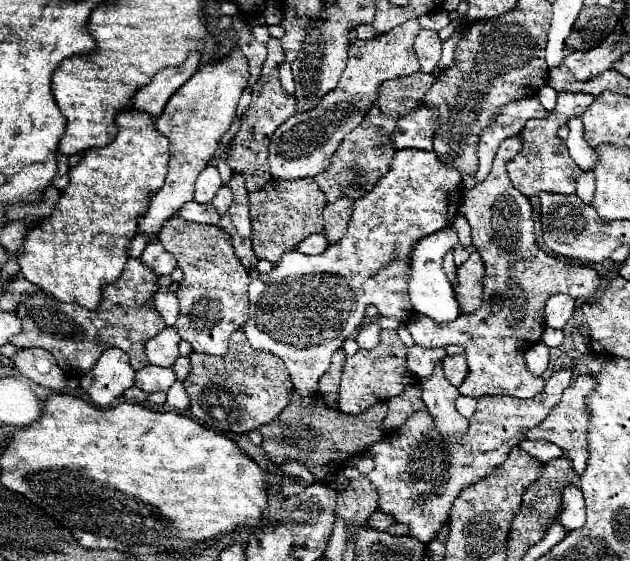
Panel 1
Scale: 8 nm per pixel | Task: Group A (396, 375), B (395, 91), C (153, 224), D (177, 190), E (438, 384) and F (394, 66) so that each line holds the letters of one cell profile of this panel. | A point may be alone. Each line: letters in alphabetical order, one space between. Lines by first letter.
A
B
C D
E
F

